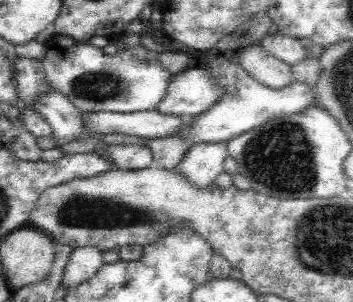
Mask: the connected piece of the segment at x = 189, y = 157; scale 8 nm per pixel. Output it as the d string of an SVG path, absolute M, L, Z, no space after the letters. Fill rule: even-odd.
M198 142L186 149L174 172L178 172L189 185L197 189L210 189L223 171L226 156L225 143Z

